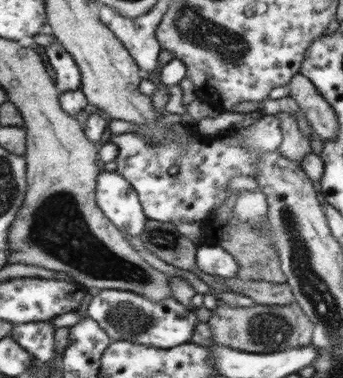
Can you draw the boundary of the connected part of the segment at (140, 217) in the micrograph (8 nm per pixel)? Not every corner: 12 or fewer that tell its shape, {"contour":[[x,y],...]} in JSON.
{"contour":[[108,167],[98,206],[124,234],[147,217],[134,188]]}

